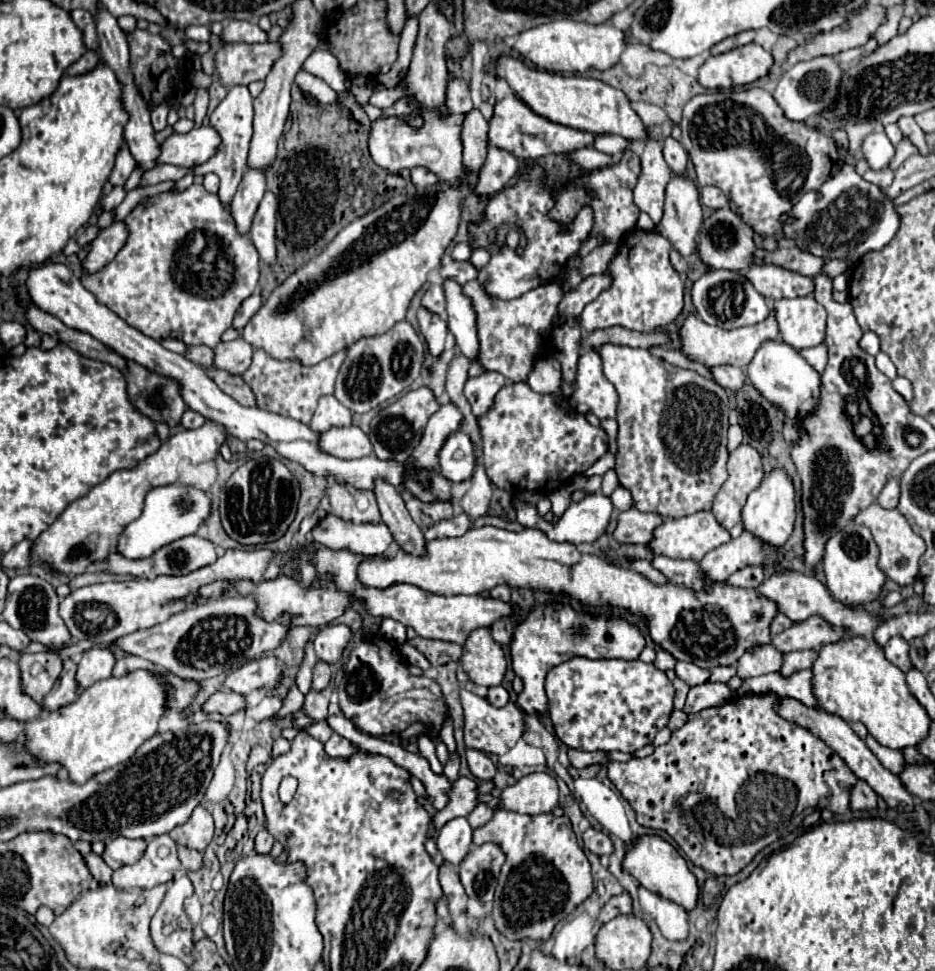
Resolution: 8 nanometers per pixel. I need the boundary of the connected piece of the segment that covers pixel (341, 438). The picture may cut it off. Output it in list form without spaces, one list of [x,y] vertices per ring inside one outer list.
[[[355,425],[341,429],[333,427],[327,433],[321,433],[319,447],[339,459],[359,459],[373,455],[373,445],[369,437]]]

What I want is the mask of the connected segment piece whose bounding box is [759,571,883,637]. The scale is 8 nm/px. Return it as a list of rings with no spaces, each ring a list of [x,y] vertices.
[[[779,571],[779,573],[773,573],[767,581],[761,583],[759,593],[765,595],[767,599],[775,601],[779,605],[779,611],[785,613],[793,621],[805,621],[805,619],[809,619],[813,615],[821,615],[825,621],[829,621],[833,625],[847,627],[855,635],[863,635],[863,637],[873,637],[875,629],[883,623],[881,617],[875,615],[875,613],[871,613],[871,611],[853,609],[853,607],[847,607],[847,605],[839,603],[837,599],[833,599],[833,595],[829,593],[829,589],[817,577],[803,575],[803,573],[797,573],[797,571]]]

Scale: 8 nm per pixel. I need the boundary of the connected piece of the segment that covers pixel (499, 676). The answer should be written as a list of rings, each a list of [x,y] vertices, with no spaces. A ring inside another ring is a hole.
[[[475,629],[465,647],[461,657],[461,667],[465,669],[467,677],[483,687],[495,687],[503,681],[507,661],[501,645],[497,645],[491,637],[489,629]]]

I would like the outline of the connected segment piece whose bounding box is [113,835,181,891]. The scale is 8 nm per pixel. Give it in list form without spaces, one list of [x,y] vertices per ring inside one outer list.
[[[169,835],[149,839],[149,847],[141,861],[125,865],[113,873],[113,885],[117,889],[151,889],[155,885],[175,879],[181,861],[177,857],[177,843]]]

